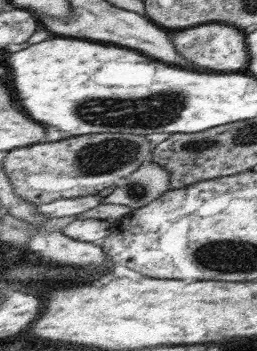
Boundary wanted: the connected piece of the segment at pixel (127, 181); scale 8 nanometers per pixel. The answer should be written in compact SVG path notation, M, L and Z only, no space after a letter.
M145 163L137 171L122 177L111 195L103 197L101 203L121 204L132 210L139 209L169 191L169 179L169 172L158 163Z

